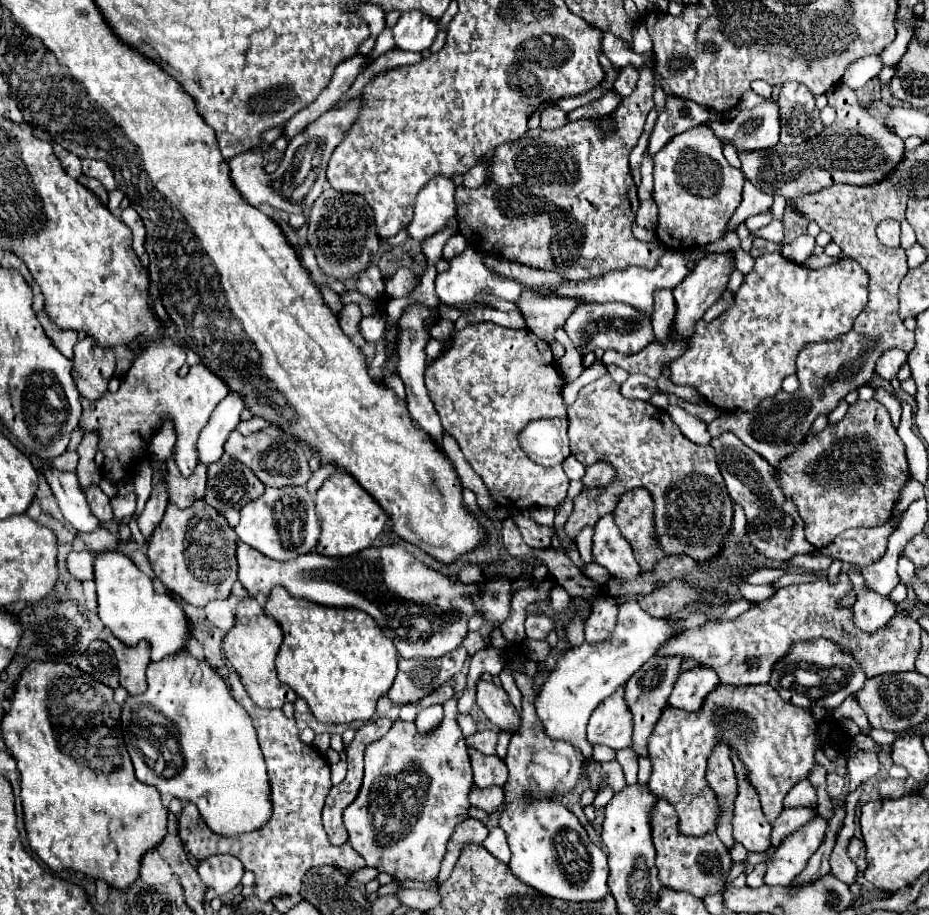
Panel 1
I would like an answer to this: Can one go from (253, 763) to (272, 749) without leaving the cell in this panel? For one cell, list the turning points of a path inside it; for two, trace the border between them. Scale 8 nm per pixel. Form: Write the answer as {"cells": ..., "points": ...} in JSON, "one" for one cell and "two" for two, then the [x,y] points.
{"cells":"two","points":[[273,814],[272,786],[270,785],[268,768],[258,743],[253,721],[241,705]]}

